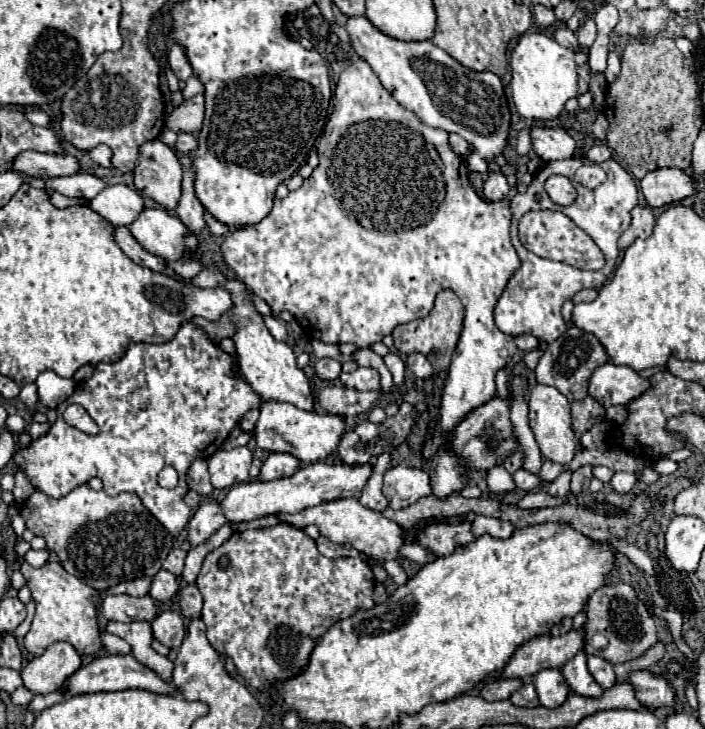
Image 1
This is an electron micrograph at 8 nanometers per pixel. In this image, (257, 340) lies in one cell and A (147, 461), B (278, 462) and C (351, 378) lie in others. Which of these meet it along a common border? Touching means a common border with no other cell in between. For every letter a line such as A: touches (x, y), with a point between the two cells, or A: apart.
A: touches (245, 379)
B: apart
C: apart

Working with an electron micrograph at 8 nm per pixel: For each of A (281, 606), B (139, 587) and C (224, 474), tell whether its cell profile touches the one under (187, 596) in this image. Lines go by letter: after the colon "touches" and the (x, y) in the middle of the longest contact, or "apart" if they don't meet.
A: touches (202, 598)
B: apart
C: apart

